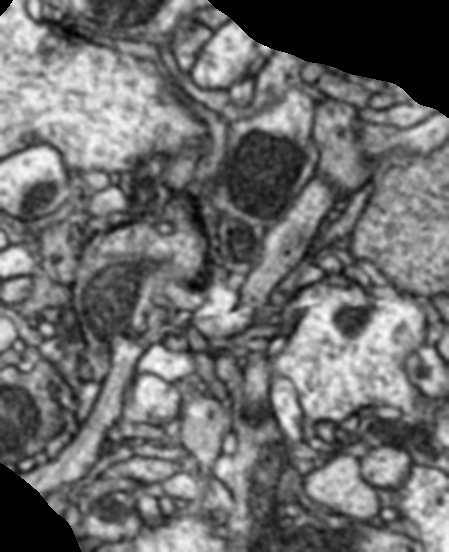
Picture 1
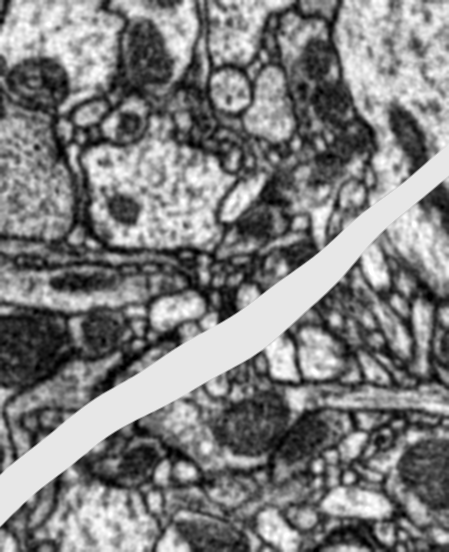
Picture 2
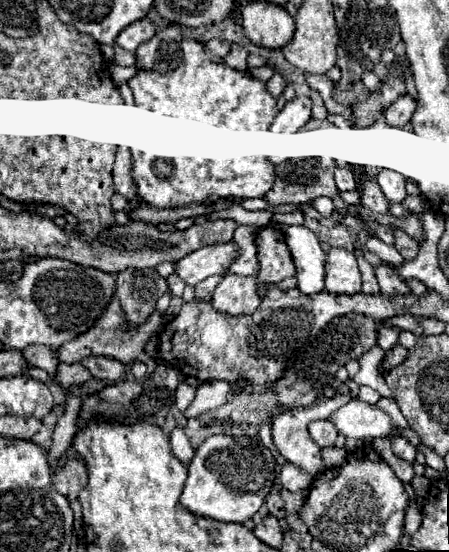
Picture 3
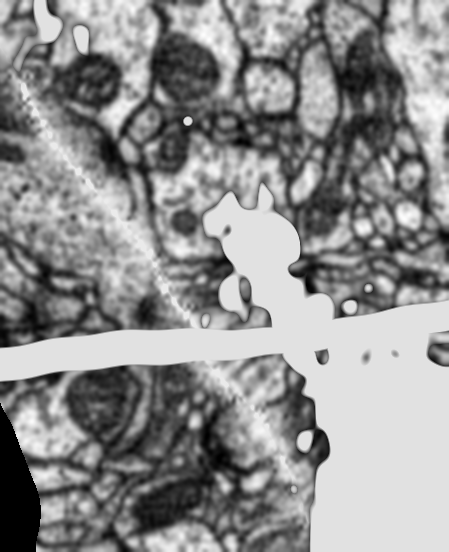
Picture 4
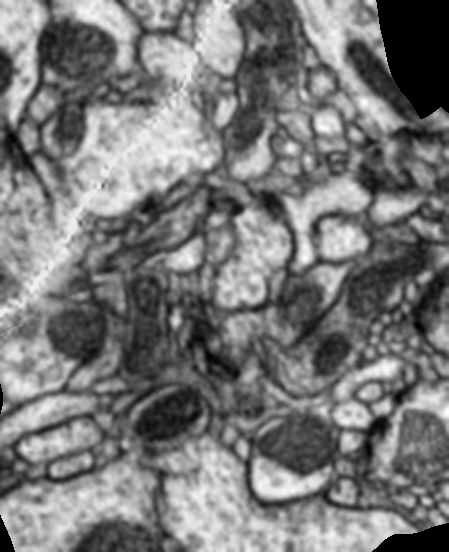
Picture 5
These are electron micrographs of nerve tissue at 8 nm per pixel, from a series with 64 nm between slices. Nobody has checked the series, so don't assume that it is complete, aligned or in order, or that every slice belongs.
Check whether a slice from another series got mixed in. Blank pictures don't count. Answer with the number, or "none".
none

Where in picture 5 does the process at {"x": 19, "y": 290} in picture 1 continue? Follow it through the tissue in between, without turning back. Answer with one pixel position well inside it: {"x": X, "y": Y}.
{"x": 373, "y": 392}

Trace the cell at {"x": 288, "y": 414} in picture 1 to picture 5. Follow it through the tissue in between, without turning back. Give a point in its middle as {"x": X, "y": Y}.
{"x": 229, "y": 103}

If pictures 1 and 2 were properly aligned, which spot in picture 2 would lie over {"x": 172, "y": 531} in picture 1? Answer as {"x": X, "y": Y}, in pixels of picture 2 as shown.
{"x": 420, "y": 255}

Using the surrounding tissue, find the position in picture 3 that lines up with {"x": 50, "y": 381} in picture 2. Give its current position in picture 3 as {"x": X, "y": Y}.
{"x": 106, "y": 330}

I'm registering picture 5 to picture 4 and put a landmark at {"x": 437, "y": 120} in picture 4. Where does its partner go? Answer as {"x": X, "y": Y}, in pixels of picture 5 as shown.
{"x": 337, "y": 37}

